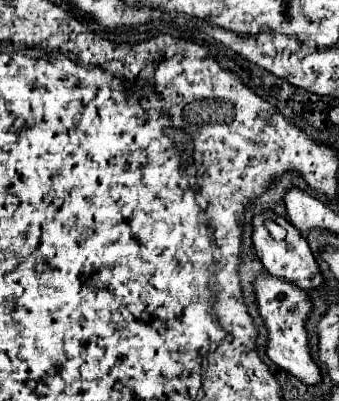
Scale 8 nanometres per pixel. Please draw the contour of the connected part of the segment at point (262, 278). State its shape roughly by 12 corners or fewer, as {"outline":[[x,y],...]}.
{"outline":[[261,272],[253,282],[267,356],[305,384],[321,380],[305,290]]}

